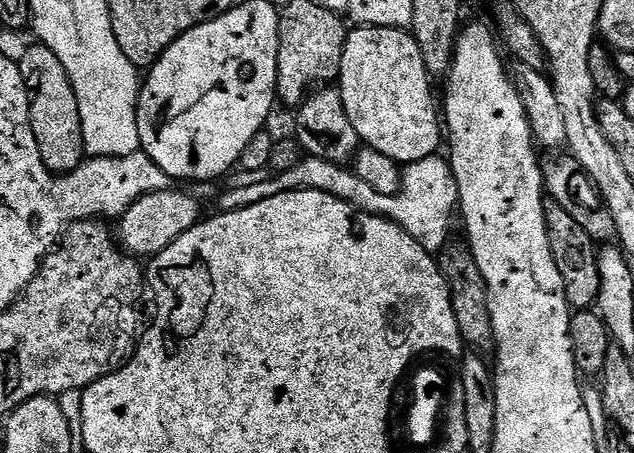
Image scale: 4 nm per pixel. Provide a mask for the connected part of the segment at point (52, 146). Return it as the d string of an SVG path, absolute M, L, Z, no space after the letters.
M33 43L33 46L19 57L23 83L29 92L29 118L31 131L35 131L35 143L39 143L39 155L43 163L55 174L70 173L86 160L83 143L83 123L79 119L79 99L75 99L75 87L59 63L59 55L47 46Z

